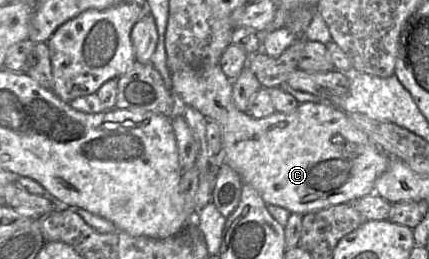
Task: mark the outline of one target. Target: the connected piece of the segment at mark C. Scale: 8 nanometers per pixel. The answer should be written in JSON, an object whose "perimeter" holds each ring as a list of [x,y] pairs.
{"perimeter":[[[220,64],[210,68],[183,69],[171,73],[171,89],[173,94],[177,95],[187,106],[191,106],[199,111],[208,121],[213,121],[219,125],[222,134],[221,162],[228,164],[235,172],[237,172],[243,183],[251,185],[267,205],[272,204],[281,206],[289,210],[291,213],[305,215],[329,206],[353,202],[358,198],[375,193],[375,182],[387,168],[390,156],[376,146],[363,131],[354,126],[345,111],[333,106],[333,104],[304,102],[299,103],[298,107],[291,113],[280,113],[275,111],[270,116],[256,119],[247,113],[239,111],[233,104],[232,81],[233,80],[227,78],[223,73]]]}

